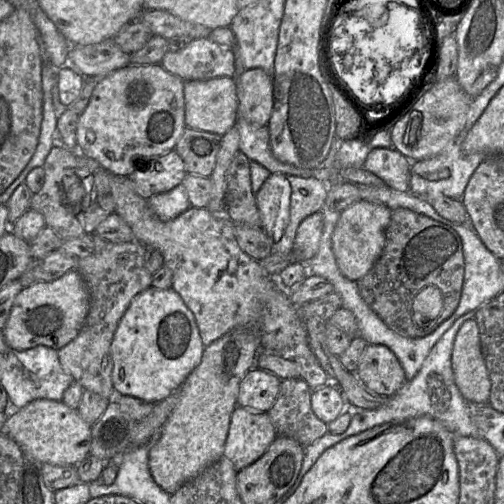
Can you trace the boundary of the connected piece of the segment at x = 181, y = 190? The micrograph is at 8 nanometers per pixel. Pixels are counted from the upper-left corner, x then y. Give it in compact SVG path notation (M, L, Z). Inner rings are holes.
M182 184L172 190L147 199L151 212L161 221L170 221L190 207L186 189Z

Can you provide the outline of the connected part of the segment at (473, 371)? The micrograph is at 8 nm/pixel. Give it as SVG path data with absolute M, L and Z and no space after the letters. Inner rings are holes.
M474 318L466 320L455 337L451 365L455 384L463 398L468 403L487 404L491 382Z

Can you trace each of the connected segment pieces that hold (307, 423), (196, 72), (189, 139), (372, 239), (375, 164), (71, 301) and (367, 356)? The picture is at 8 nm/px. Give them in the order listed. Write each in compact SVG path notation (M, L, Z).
M283 379L280 383L278 396L267 411L276 434L294 439L304 448L328 432L328 424L317 418L311 408L312 391L302 379Z
M208 37L190 40L180 51L167 51L161 65L183 81L232 78L235 72L233 51Z
M186 127L174 151L181 157L188 174L209 177L216 163L222 136Z
M366 200L355 202L340 212L332 234L332 249L342 275L358 281L374 266L386 244L386 230L392 216L390 208Z
M376 148L367 156L363 168L381 178L384 183L402 192L410 191L410 176L412 162L395 148Z
M76 269L70 270L54 281L23 288L14 300L2 334L5 343L14 350L23 351L43 345L58 351L79 334L88 312L86 283Z
M367 344L355 373L367 388L386 397L395 395L407 382L398 358L381 344Z

